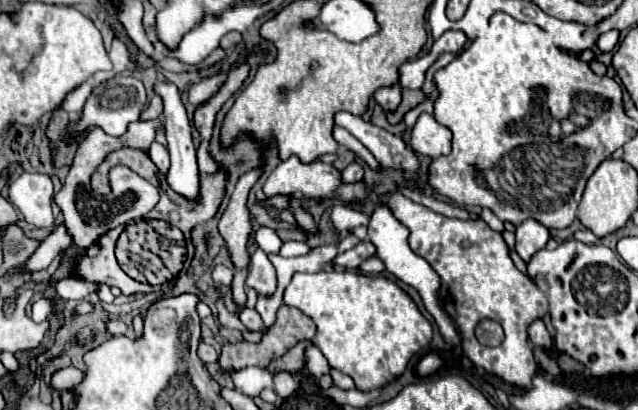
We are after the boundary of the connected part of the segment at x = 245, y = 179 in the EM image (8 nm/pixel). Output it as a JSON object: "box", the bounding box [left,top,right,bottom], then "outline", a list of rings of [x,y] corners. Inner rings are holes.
{"box":[218,168,262,308],"outline":[[[256,168],[256,170],[250,170],[246,174],[242,174],[236,182],[236,188],[230,196],[230,202],[228,202],[228,208],[224,210],[220,222],[218,222],[218,232],[222,234],[222,238],[226,240],[226,246],[228,246],[228,254],[230,254],[230,260],[234,264],[234,280],[232,280],[232,294],[234,294],[234,304],[238,308],[244,308],[244,302],[246,302],[246,292],[244,292],[244,280],[246,280],[246,274],[248,274],[248,262],[250,262],[250,254],[248,254],[248,238],[252,234],[252,220],[250,220],[250,212],[248,212],[248,192],[252,190],[252,186],[258,182],[258,178],[262,176],[262,168]]]}

